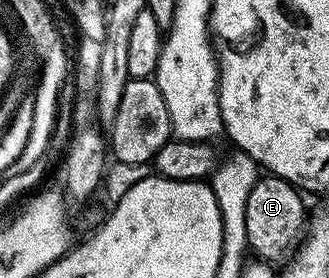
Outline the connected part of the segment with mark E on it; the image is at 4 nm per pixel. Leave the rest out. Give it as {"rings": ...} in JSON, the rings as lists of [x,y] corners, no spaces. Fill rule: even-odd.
{"rings":[[[270,174],[260,175],[249,194],[249,202],[245,202],[247,246],[258,259],[268,262],[291,259],[305,235],[305,225],[309,219],[308,209],[303,209],[302,198],[300,189],[288,180]]]}

